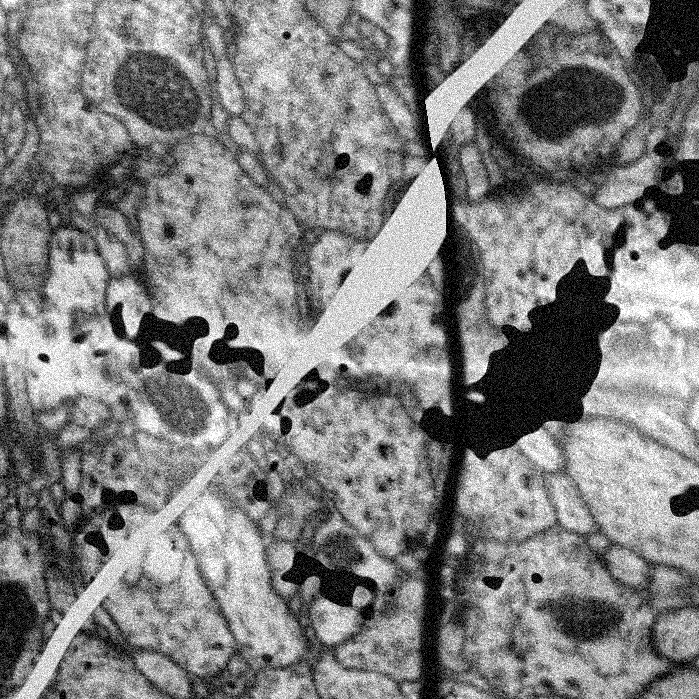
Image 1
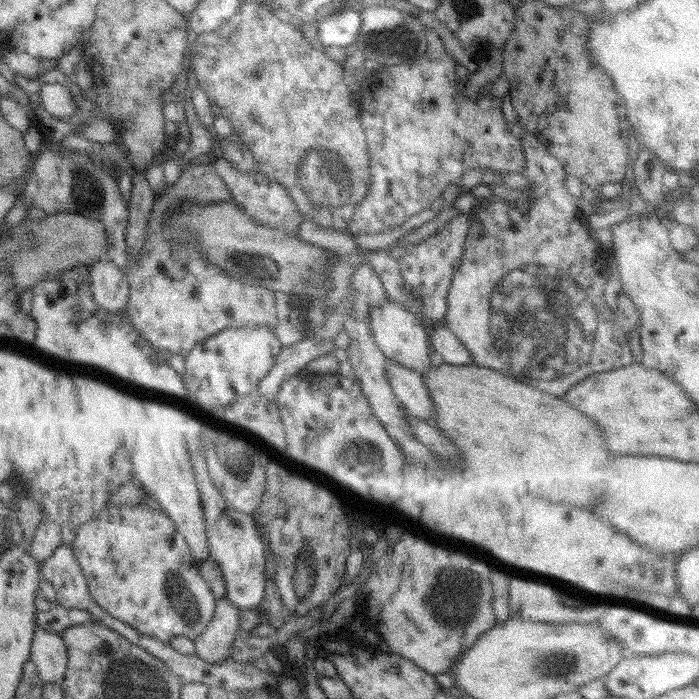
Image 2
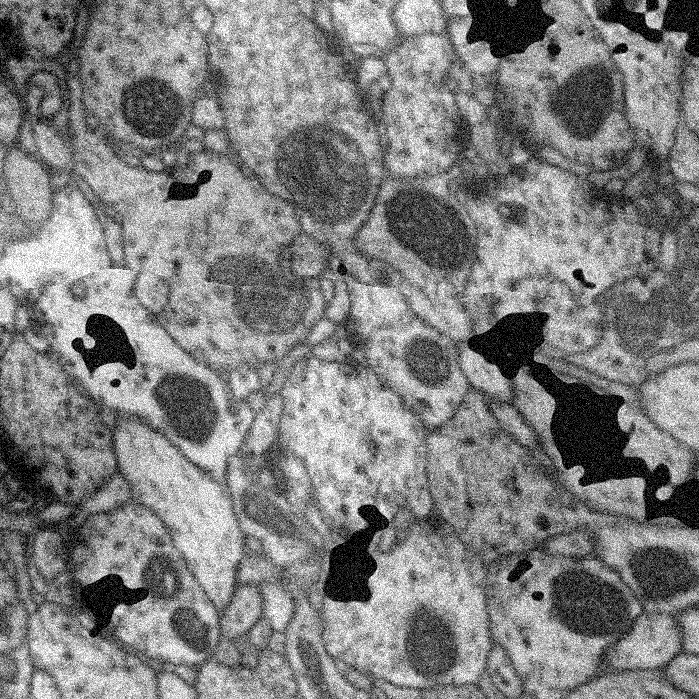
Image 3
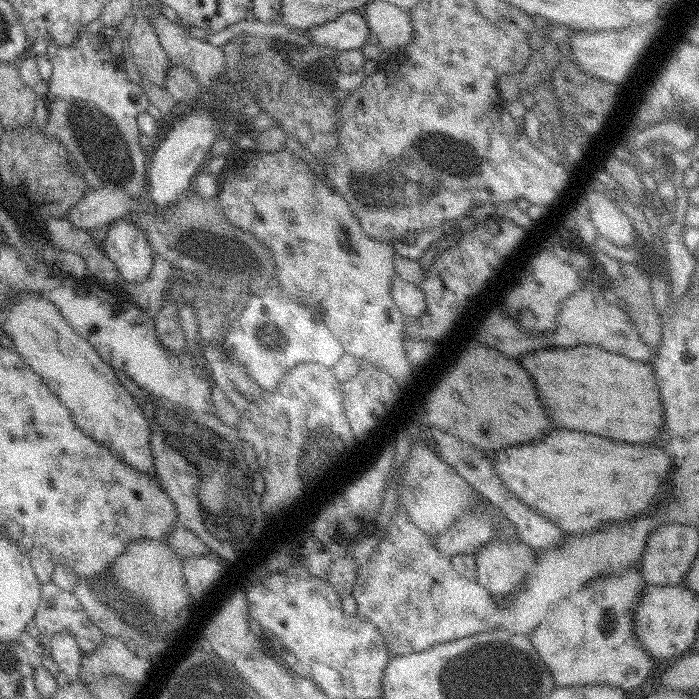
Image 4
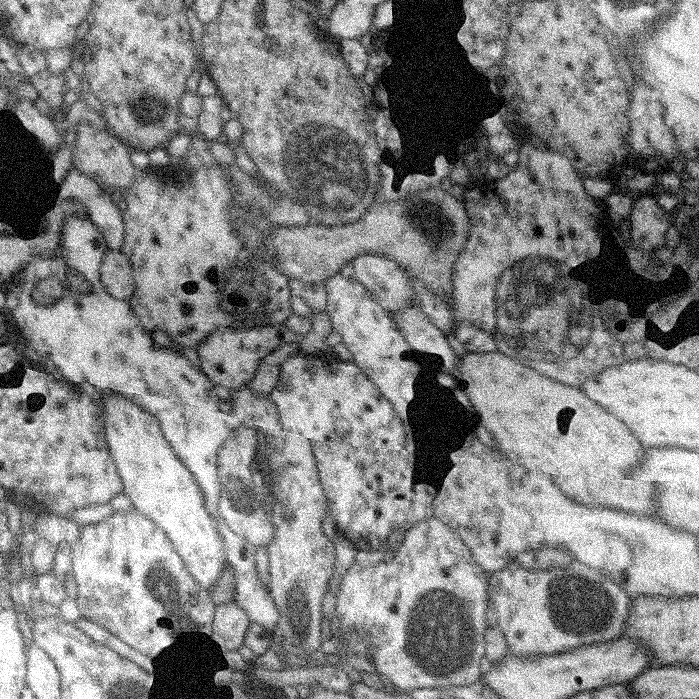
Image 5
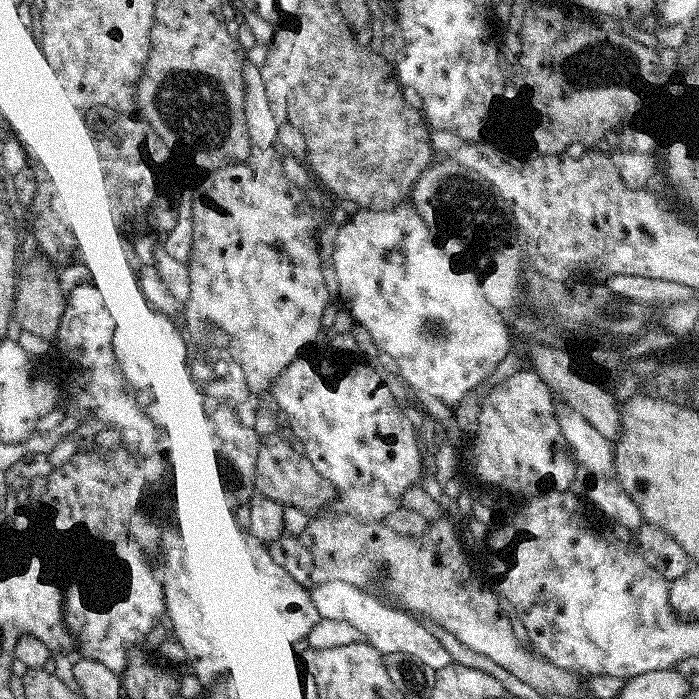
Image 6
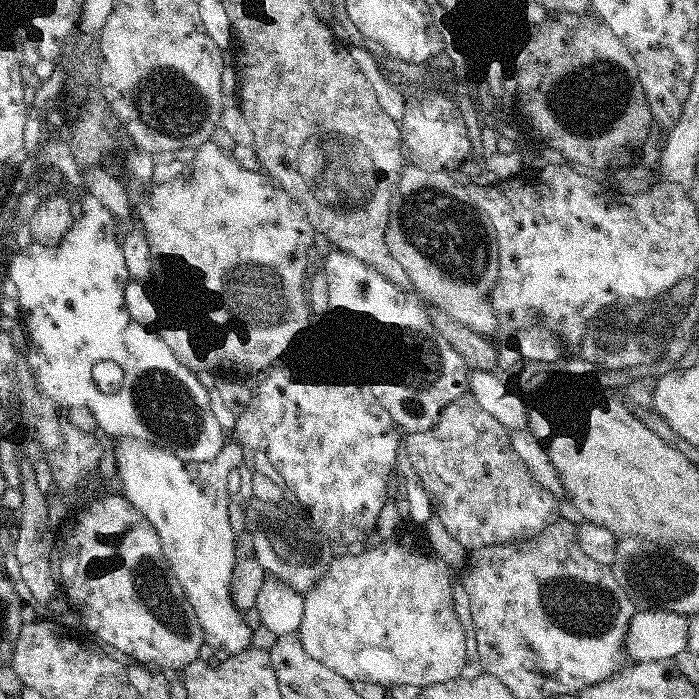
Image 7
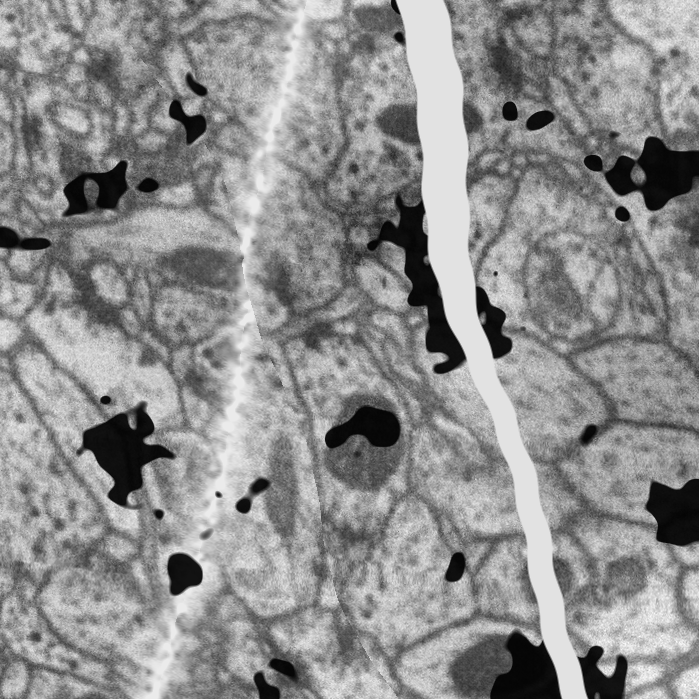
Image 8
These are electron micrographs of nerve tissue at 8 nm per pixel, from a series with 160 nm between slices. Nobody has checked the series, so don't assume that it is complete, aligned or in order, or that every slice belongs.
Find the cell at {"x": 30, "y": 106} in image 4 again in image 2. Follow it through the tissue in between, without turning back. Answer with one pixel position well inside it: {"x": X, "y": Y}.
{"x": 3, "y": 160}

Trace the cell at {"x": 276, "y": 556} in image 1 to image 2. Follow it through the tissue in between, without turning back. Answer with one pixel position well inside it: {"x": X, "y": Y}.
{"x": 218, "y": 642}

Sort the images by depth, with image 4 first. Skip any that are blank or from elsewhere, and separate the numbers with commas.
4, 8, 2, 5, 3, 7, 1, 6

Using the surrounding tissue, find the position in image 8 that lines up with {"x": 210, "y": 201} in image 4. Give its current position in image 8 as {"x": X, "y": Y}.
{"x": 182, "y": 216}

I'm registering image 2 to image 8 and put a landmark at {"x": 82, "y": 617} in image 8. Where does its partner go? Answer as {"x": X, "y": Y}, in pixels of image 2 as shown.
{"x": 125, "y": 576}

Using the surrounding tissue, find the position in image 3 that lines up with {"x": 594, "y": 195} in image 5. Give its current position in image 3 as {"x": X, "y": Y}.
{"x": 594, "y": 197}

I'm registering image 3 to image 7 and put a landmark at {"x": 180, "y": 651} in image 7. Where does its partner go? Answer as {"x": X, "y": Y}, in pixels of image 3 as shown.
{"x": 194, "y": 651}

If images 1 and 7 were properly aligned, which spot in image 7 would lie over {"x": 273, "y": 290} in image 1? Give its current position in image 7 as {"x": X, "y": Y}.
{"x": 281, "y": 296}

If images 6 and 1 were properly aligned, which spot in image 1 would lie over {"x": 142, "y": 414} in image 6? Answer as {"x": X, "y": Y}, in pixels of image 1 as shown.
{"x": 175, "y": 387}

